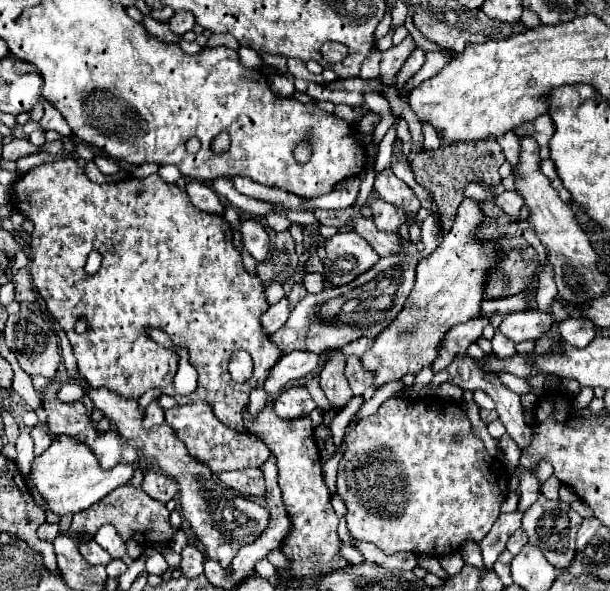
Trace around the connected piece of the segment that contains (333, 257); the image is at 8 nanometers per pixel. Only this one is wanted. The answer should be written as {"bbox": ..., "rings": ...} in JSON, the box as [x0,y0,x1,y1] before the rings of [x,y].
{"bbox":[326,233,380,285],"rings":[[[336,233],[326,241],[326,275],[332,285],[346,285],[364,271],[372,269],[380,255],[358,233]]]}

